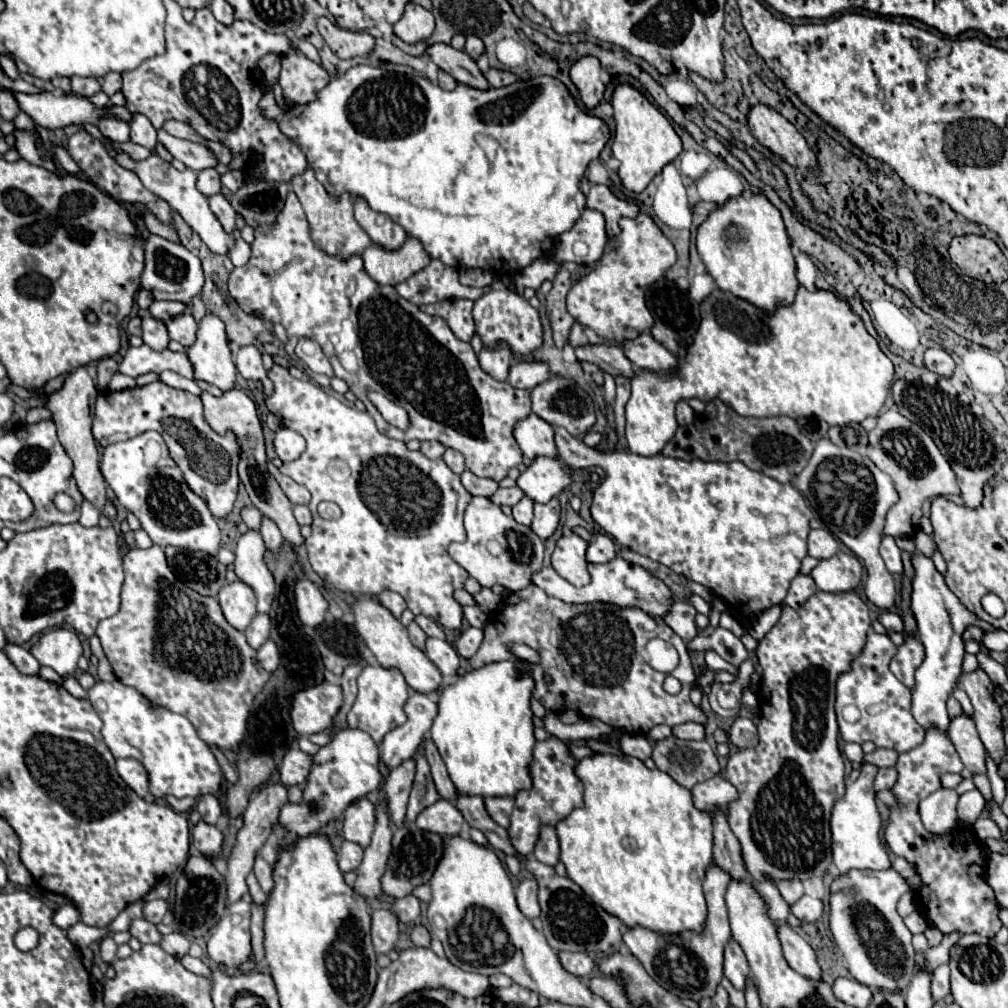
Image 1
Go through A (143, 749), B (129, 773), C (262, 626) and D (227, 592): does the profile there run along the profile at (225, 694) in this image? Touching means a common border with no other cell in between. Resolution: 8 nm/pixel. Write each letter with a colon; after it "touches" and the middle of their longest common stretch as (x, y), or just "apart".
A: touches (165, 707)
B: apart
C: touches (248, 642)
D: touches (226, 619)

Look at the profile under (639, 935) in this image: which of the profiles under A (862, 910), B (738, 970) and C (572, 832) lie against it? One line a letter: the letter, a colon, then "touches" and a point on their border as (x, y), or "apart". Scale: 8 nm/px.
A: apart
B: touches (723, 958)
C: touches (686, 930)

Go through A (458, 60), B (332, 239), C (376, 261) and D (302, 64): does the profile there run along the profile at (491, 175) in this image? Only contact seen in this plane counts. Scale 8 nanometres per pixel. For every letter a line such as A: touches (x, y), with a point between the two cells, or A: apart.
A: touches (474, 87)
B: touches (321, 185)
C: touches (420, 245)
D: touches (313, 95)

